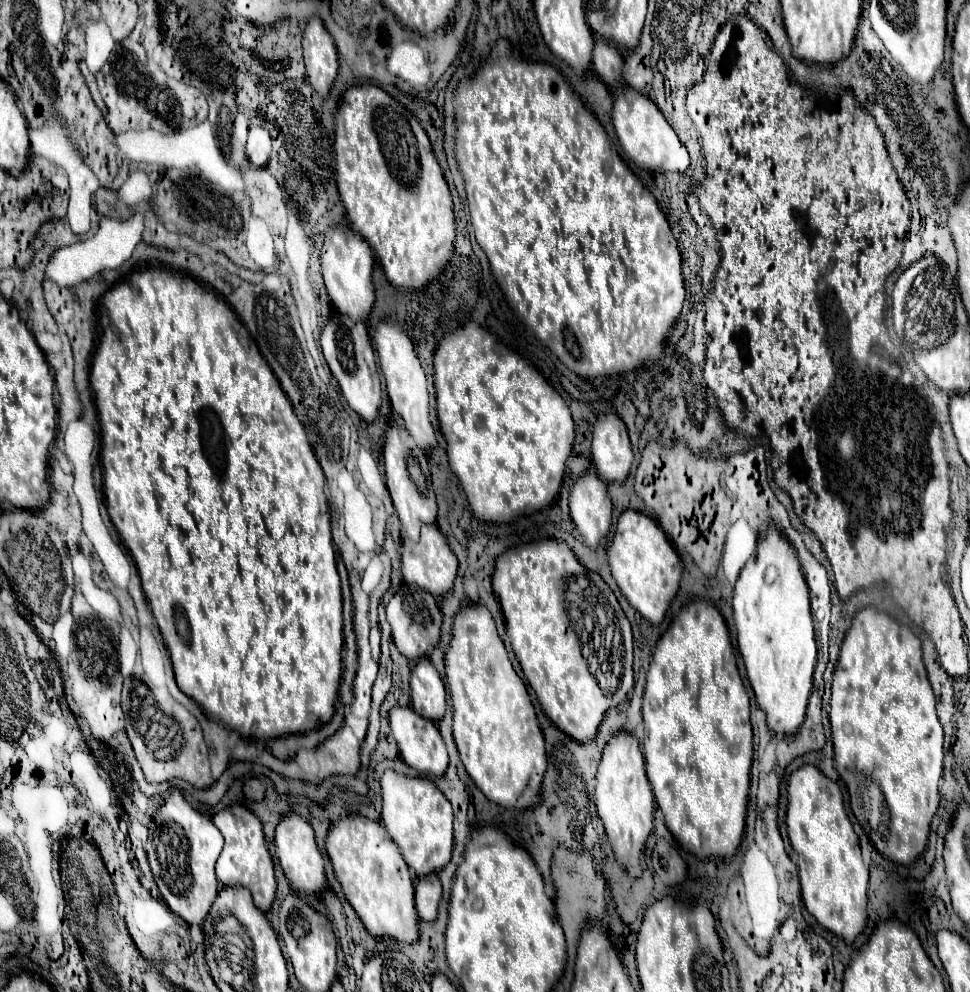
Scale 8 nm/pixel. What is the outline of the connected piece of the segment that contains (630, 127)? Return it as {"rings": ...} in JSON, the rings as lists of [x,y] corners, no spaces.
{"rings":[[[626,84],[614,88],[614,106],[612,106],[612,124],[618,134],[618,142],[626,156],[636,162],[636,166],[646,170],[666,170],[666,172],[684,172],[690,166],[686,148],[680,144],[674,128],[668,124],[660,108],[640,92],[632,92]]]}

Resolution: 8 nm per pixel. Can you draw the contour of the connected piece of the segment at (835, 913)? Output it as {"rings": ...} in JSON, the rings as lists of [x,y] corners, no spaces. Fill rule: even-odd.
{"rings":[[[816,766],[798,768],[786,790],[786,830],[798,860],[804,906],[826,930],[852,942],[866,926],[870,870],[862,860],[858,836],[844,810],[842,792]]]}

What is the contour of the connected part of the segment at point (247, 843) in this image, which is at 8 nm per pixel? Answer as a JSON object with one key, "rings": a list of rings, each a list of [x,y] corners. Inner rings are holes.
{"rings":[[[232,804],[220,810],[218,814],[214,814],[212,822],[216,824],[216,828],[222,832],[226,840],[224,850],[216,862],[218,880],[224,886],[236,886],[236,884],[246,886],[252,892],[254,904],[262,912],[268,912],[276,892],[276,880],[274,880],[274,866],[268,852],[268,844],[262,832],[262,822],[254,816],[254,812],[250,812],[246,806],[240,806],[240,804]]]}

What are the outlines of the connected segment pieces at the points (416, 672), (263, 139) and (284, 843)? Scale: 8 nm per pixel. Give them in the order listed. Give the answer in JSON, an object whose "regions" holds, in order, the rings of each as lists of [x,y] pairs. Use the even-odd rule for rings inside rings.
{"regions":[[[[420,658],[412,664],[410,694],[414,710],[428,718],[440,720],[446,712],[446,686],[428,658]]],[[[252,126],[248,134],[248,144],[246,144],[246,154],[252,164],[264,166],[270,158],[272,152],[272,138],[266,128],[262,126]]],[[[290,812],[282,818],[282,822],[276,826],[276,852],[280,858],[280,866],[286,874],[286,878],[292,882],[294,890],[306,890],[306,892],[318,892],[326,888],[326,874],[324,874],[324,862],[322,854],[314,840],[312,826],[298,816],[296,812]]]]}

